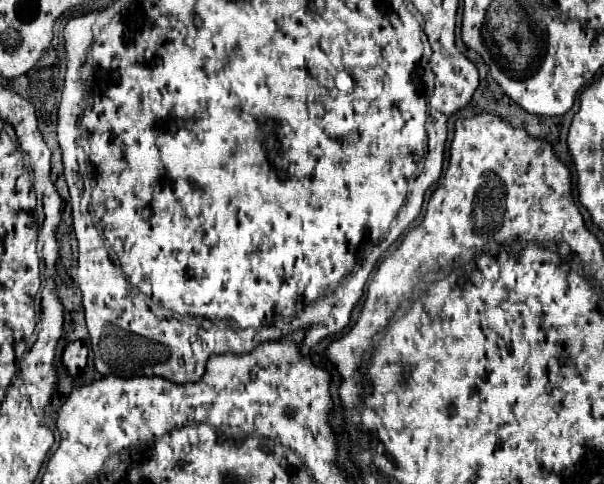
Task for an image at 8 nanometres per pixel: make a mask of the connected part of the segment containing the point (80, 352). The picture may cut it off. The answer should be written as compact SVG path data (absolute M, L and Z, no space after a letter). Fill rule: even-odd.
M73 341L65 347L63 363L71 375L79 375L87 363L87 347L83 341Z

